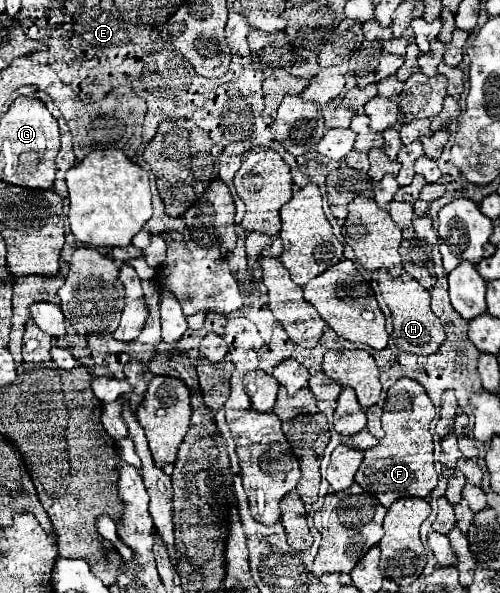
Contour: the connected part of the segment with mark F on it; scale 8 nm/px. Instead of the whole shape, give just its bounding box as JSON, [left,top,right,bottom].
[355,379,437,509]

